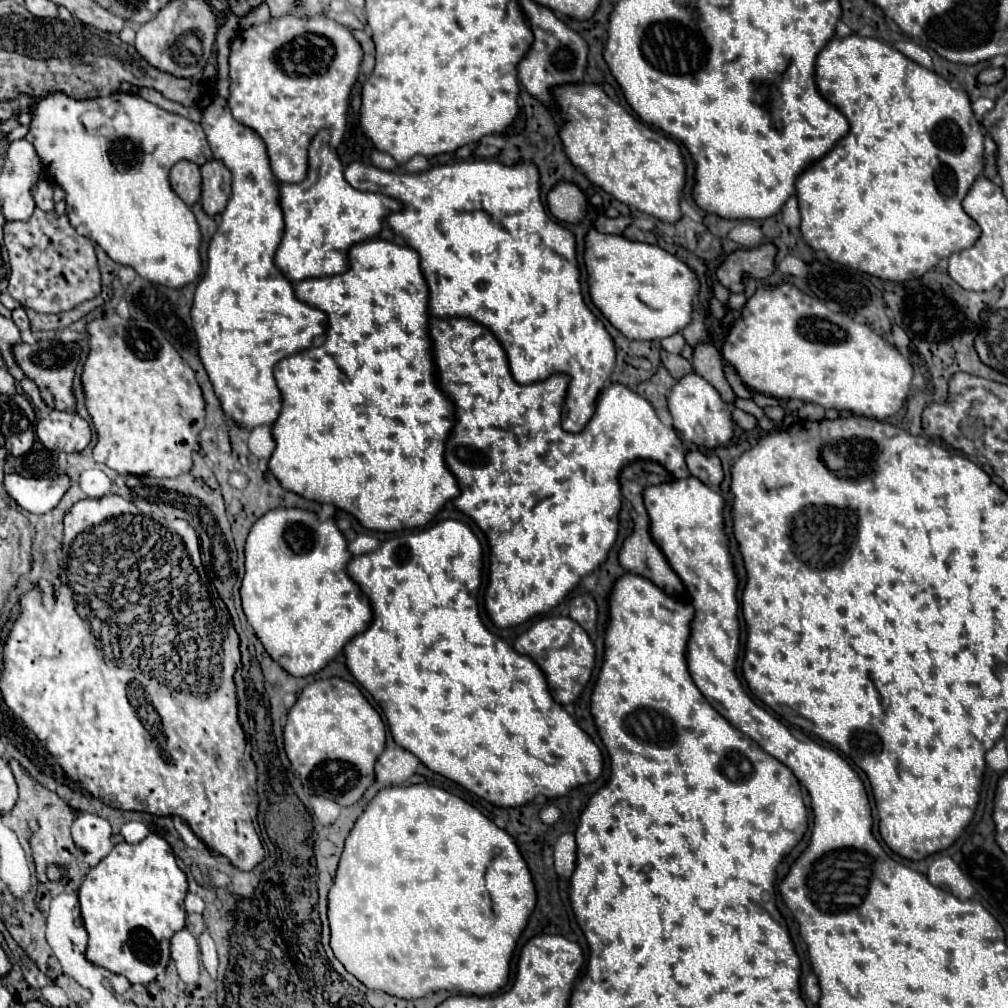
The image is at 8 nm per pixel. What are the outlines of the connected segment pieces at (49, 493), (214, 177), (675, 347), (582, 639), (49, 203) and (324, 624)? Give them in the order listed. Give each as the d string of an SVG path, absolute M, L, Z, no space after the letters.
M8 474L4 478L6 492L16 500L16 504L32 514L46 514L58 506L62 496L70 488L70 476L60 474L58 478L22 478L18 474Z
M206 162L202 168L202 206L208 216L218 216L224 212L230 198L230 180L228 168L222 162Z
M674 334L672 338L664 338L664 340L660 342L660 346L662 346L664 350L672 352L672 354L680 354L682 348L684 348L684 344L686 344L686 340L682 338L682 334Z
M568 616L542 618L516 640L514 648L520 654L528 654L544 670L544 674L550 682L550 690L554 692L552 698L558 704L574 702L582 694L582 690L588 684L592 670L594 670L596 648L592 644L590 636L586 634L586 630Z
M40 180L34 188L34 202L38 208L42 210L52 210L54 208L54 200L52 200L52 186L46 180Z
M276 508L276 510L266 512L264 516L260 516L254 522L254 526L250 528L250 534L248 534L248 540L246 540L246 574L244 574L242 588L240 588L242 608L244 608L244 614L246 614L248 622L252 624L252 628L256 632L256 636L260 638L260 642L264 644L264 648L268 650L268 654L276 662L280 662L282 668L288 674L292 674L292 676L310 676L310 674L316 674L318 670L322 670L330 660L334 660L342 652L342 648L344 648L344 644L348 640L352 640L354 636L362 634L370 626L370 622L372 622L372 606L370 606L368 596L362 592L362 588L346 572L346 566L348 566L350 560L352 560L352 554L348 550L348 542L346 542L344 534L338 530L334 518L320 520L318 514L308 512L308 510L300 510L300 508Z

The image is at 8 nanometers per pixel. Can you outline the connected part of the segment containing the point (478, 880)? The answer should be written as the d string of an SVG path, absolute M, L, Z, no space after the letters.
M412 784L412 786L390 786L382 788L372 802L366 806L362 816L356 820L350 836L346 838L346 848L342 852L338 872L334 878L334 886L328 894L328 922L332 930L330 948L334 956L344 964L344 968L354 974L366 988L370 990L382 990L396 998L422 998L432 990L456 990L462 994L474 994L474 996L486 996L494 994L508 982L510 972L510 958L516 948L516 940L520 938L522 930L528 924L530 914L536 906L536 890L534 882L528 870L526 860L522 858L514 838L498 828L492 820L488 820L478 808L464 802L462 798L430 786L430 784Z

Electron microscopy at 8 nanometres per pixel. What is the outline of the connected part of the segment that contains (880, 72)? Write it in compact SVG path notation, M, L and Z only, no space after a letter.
M858 34L850 36L834 36L818 54L816 60L816 84L824 100L834 104L850 122L850 132L830 150L822 160L814 162L806 172L796 182L796 196L798 196L798 206L802 214L802 236L806 244L810 244L814 250L824 250L832 262L838 262L842 266L850 266L854 270L878 276L882 280L892 280L892 282L904 282L910 278L920 278L926 274L930 268L934 268L942 258L948 258L954 252L960 252L964 248L970 248L978 236L980 236L980 226L962 210L962 200L968 194L970 186L974 180L982 174L984 170L984 132L980 122L976 120L970 98L966 92L952 88L948 80L942 76L934 74L932 70L912 62L892 46L876 40L876 38L866 38Z

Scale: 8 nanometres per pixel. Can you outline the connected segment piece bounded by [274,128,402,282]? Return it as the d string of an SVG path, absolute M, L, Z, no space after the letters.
M324 128L310 144L310 168L304 182L298 184L282 184L280 186L280 206L284 210L284 238L280 242L280 248L276 252L276 266L284 272L284 276L290 282L300 282L306 278L318 278L318 276L332 276L342 274L348 270L348 250L354 244L360 244L364 240L376 238L386 222L386 218L394 212L402 210L402 204L390 196L376 194L376 192L364 192L352 188L344 178L344 166L340 162L340 156L330 148L330 132Z

